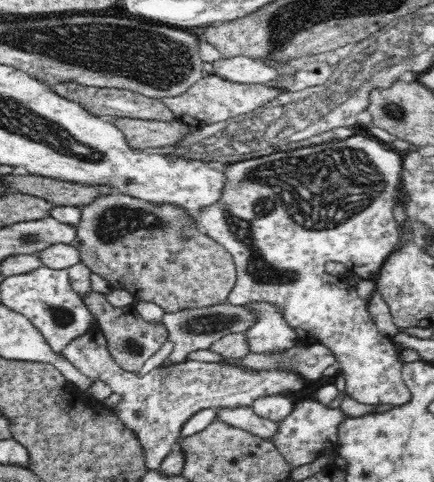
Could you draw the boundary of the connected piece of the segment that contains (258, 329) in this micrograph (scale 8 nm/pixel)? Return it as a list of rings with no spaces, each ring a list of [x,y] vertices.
[[[255,302],[249,305],[259,315],[259,322],[253,328],[245,330],[251,351],[264,353],[265,351],[279,349],[283,352],[298,344],[295,333],[272,304]]]

